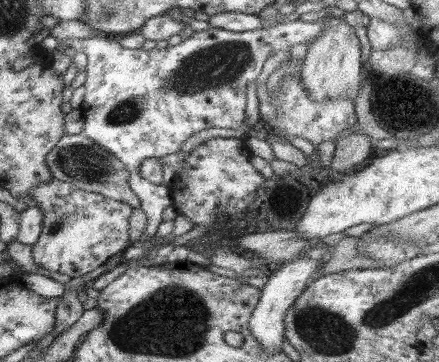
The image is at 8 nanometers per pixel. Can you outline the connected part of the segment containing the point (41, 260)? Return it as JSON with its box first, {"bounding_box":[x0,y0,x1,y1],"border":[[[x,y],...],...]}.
{"bounding_box":[29,178,133,277],"border":[[[55,178],[31,188],[29,198],[43,212],[43,228],[38,241],[32,246],[37,266],[51,272],[82,277],[105,264],[111,256],[128,248],[129,216],[133,207],[127,203],[104,198]]]}

